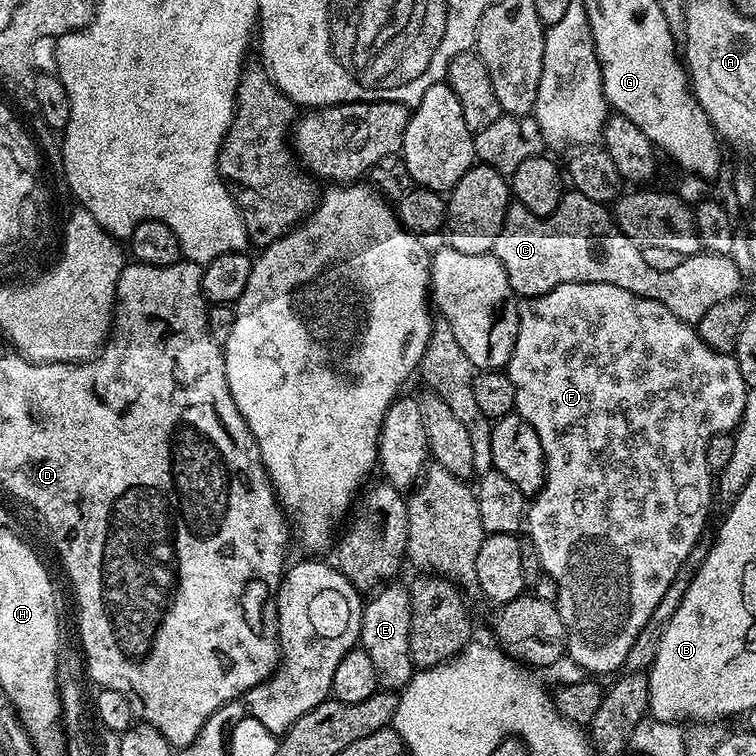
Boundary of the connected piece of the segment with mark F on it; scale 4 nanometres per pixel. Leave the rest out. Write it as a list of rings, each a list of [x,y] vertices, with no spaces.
[[[570,282],[554,286],[541,296],[521,299],[519,306],[518,338],[506,371],[510,382],[514,382],[515,411],[523,420],[530,422],[530,426],[534,426],[538,442],[542,442],[546,469],[542,490],[528,505],[526,536],[537,547],[543,571],[554,578],[560,591],[558,607],[567,629],[567,659],[585,668],[588,674],[616,674],[623,669],[626,654],[630,654],[630,646],[634,646],[634,638],[638,638],[642,626],[646,626],[650,614],[654,614],[654,606],[662,602],[662,594],[666,594],[674,582],[690,550],[705,535],[712,488],[714,492],[714,473],[706,466],[706,442],[723,432],[731,433],[740,423],[750,389],[742,378],[735,355],[711,348],[696,333],[693,325],[670,314],[662,302],[630,294],[630,290],[622,290],[622,286],[610,286],[606,282]]]

